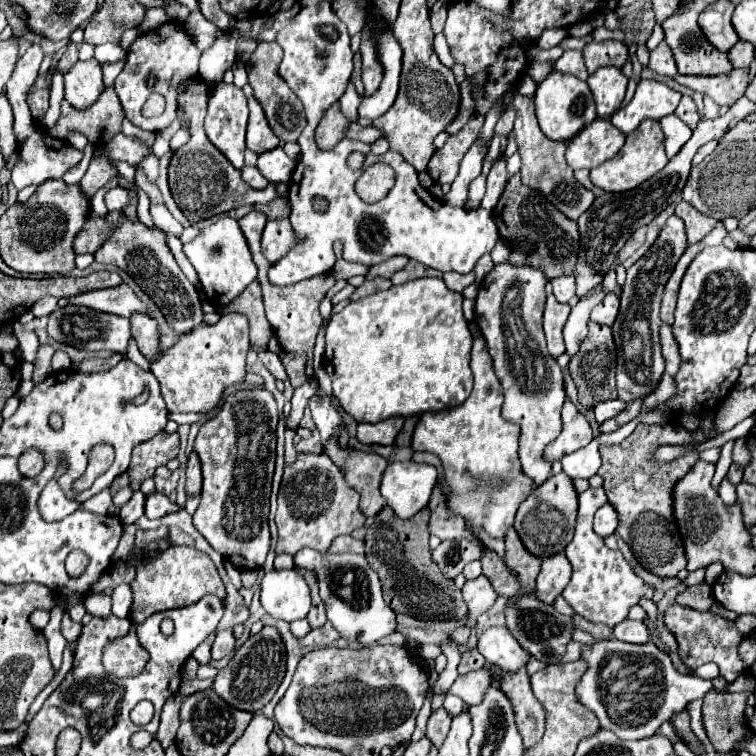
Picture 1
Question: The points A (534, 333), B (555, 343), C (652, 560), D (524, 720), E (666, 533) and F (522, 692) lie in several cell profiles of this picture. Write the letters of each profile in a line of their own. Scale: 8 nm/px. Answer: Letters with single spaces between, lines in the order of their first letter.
A
B
C E
D F

